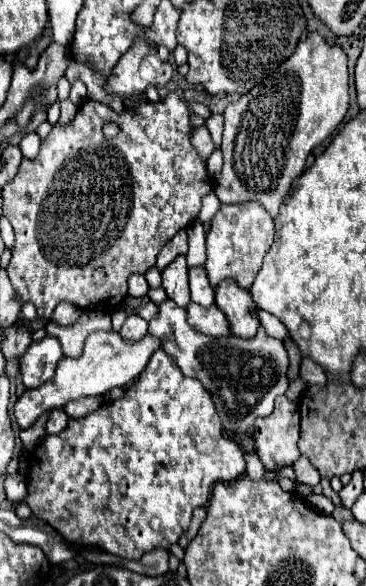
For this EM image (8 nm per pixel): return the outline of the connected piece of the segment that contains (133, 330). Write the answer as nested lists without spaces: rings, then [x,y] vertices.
[[[130,314],[124,322],[124,326],[120,328],[120,336],[124,340],[128,340],[130,344],[134,344],[146,336],[146,330],[148,330],[148,322],[136,314]]]

